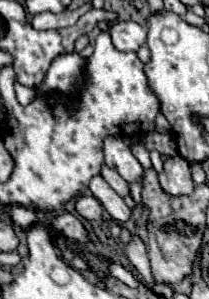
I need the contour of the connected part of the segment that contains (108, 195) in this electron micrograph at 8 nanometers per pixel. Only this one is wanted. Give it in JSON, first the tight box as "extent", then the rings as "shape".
{"extent":[89,175,131,223],"shape":[[[97,175],[97,177],[93,177],[93,179],[89,181],[89,189],[91,189],[91,193],[99,199],[99,203],[105,207],[105,211],[107,211],[113,219],[117,219],[117,221],[121,221],[121,223],[129,221],[131,211],[129,211],[129,207],[125,205],[123,197],[119,197],[119,195],[105,183],[105,179],[103,179],[101,175]]]}

